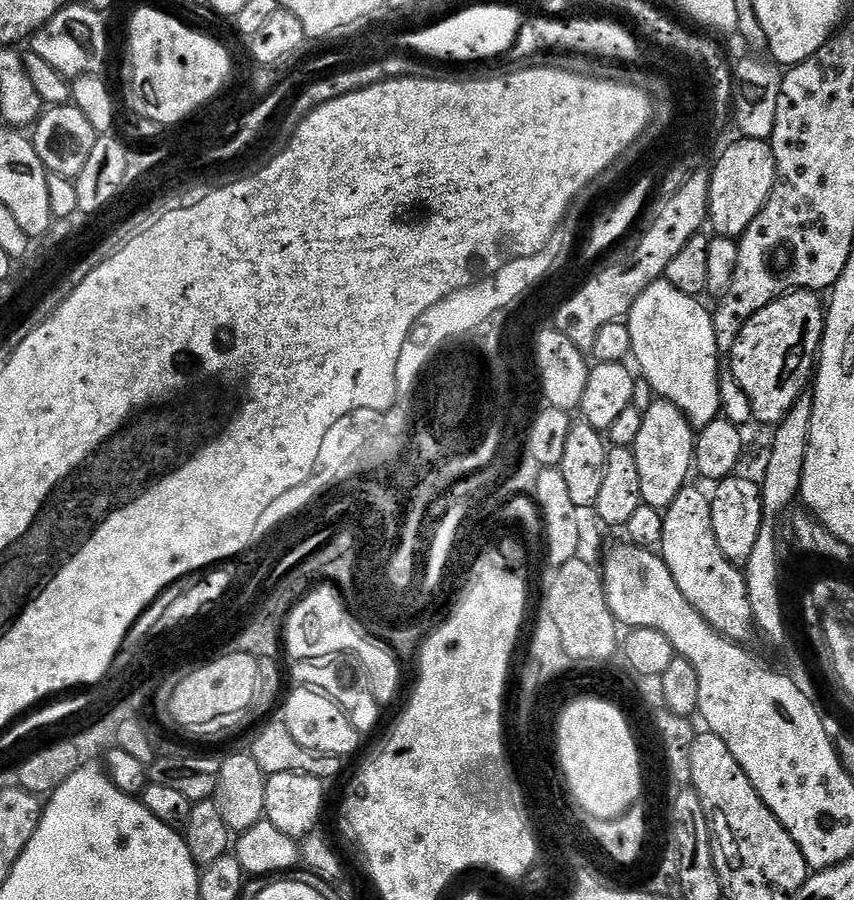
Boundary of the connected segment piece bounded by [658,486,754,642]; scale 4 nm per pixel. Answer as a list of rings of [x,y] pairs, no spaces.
[[[685,486],[678,498],[674,498],[674,502],[663,509],[664,525],[659,555],[670,570],[674,582],[678,582],[682,598],[686,598],[686,602],[690,602],[690,606],[694,606],[694,610],[706,618],[715,632],[721,632],[728,640],[747,641],[748,627],[751,629],[754,621],[743,571],[722,554],[718,538],[714,538],[709,493],[692,487]]]

